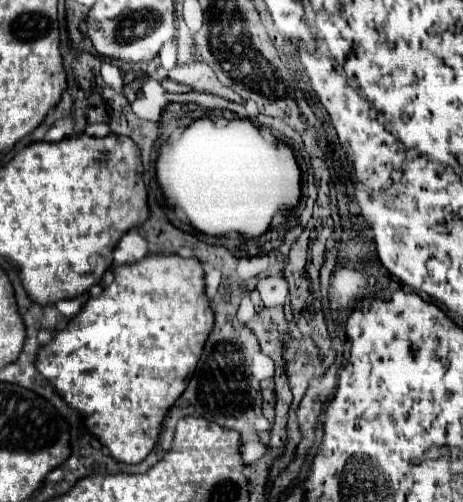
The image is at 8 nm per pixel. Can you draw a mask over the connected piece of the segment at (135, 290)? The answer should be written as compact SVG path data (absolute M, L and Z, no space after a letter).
M149 254L149 256L145 256L143 260L139 260L135 264L117 266L113 284L105 286L99 298L89 298L87 304L83 304L83 308L79 310L79 314L73 316L63 330L55 332L51 342L47 342L47 344L43 344L39 348L37 358L35 358L35 368L55 388L55 392L65 400L65 404L81 414L81 418L85 422L85 428L101 442L103 448L109 448L113 460L123 462L123 464L139 464L153 450L165 412L181 396L181 390L185 390L185 380L193 372L193 368L197 364L197 358L201 356L201 346L205 344L205 338L209 336L209 330L213 330L213 310L209 306L209 300L205 298L201 262L197 258L181 258L177 254L171 254L171 256Z

